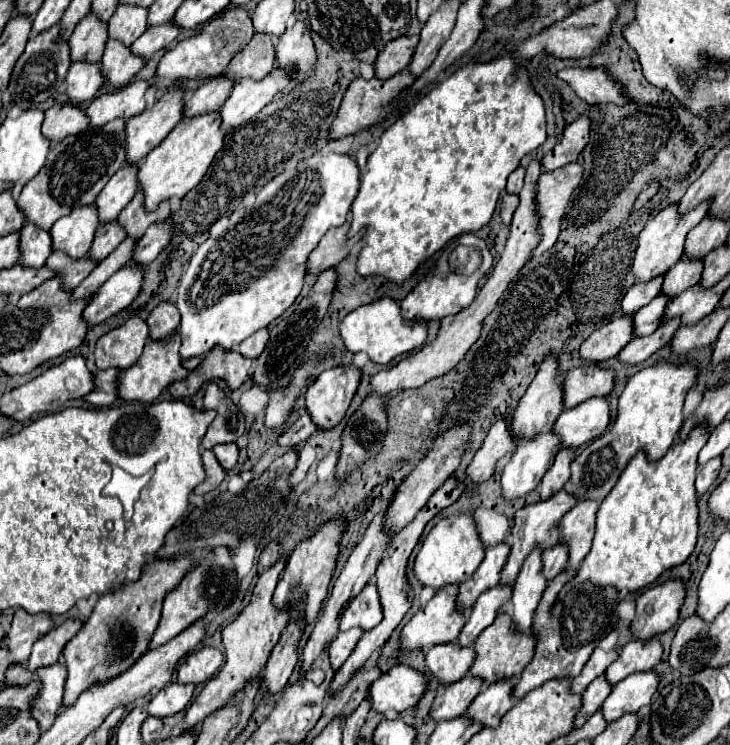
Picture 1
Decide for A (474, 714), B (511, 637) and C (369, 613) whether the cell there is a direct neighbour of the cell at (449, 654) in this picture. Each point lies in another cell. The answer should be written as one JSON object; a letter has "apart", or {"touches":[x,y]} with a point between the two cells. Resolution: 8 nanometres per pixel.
{"A":"apart","B":{"touches":[473,660]},"C":"apart"}

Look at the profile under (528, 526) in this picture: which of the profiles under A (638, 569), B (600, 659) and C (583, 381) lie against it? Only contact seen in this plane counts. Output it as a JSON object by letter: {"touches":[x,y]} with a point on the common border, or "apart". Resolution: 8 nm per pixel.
{"A":"apart","B":"apart","C":"apart"}

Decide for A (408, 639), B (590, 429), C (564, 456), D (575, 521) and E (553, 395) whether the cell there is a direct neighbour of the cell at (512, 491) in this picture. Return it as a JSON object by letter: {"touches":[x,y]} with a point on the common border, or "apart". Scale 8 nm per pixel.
{"A":"apart","B":{"touches":[557,438]},"C":{"touches":[548,467]},"D":"apart","E":{"touches":[535,436]}}

